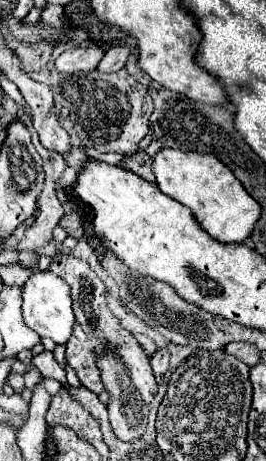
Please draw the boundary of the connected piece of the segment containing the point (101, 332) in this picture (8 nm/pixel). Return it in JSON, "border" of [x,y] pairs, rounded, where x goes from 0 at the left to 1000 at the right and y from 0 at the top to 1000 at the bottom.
{"border":[[[214,549],[214,557],[192,566],[184,588],[207,592],[214,601],[244,605],[244,614],[267,623],[274,675],[282,675],[289,696],[282,696],[274,727],[259,731],[259,744],[252,744],[252,787],[282,800],[305,835],[350,852],[395,848],[395,835],[380,826],[380,805],[365,800],[365,779],[380,779],[372,774],[380,766],[402,770],[417,761],[485,800],[485,818],[492,818],[508,844],[530,852],[538,870],[568,874],[590,852],[590,831],[583,831],[583,818],[568,805],[560,770],[538,761],[538,753],[515,744],[515,735],[455,705],[455,696],[410,675],[402,644],[395,644],[402,631],[395,631],[395,618],[372,610],[372,601],[335,584],[335,575],[320,566],[274,557],[274,553],[252,553],[252,549]]]}

